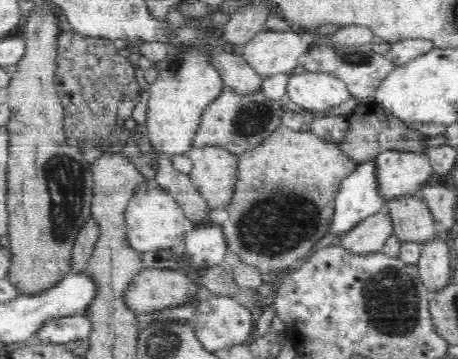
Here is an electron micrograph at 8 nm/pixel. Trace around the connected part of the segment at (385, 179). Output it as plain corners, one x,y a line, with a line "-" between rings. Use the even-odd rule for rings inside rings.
384,151
375,161
377,190
386,201
419,193
433,173
427,154

